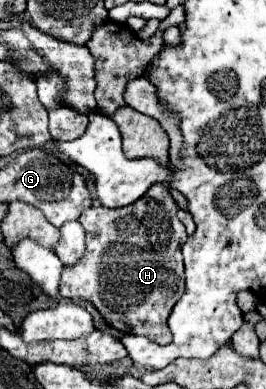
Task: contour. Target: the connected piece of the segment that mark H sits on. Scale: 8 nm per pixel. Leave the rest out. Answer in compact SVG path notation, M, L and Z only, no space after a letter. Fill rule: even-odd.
M155 183L141 199L127 207L107 209L91 207L81 217L79 223L85 229L87 251L83 259L73 267L63 267L61 293L71 299L91 301L93 307L103 315L103 319L119 329L121 333L133 333L149 337L159 345L171 343L171 331L167 327L167 317L173 305L179 301L185 289L185 271L181 255L181 237L187 237L185 225L177 217L177 203L165 185Z

